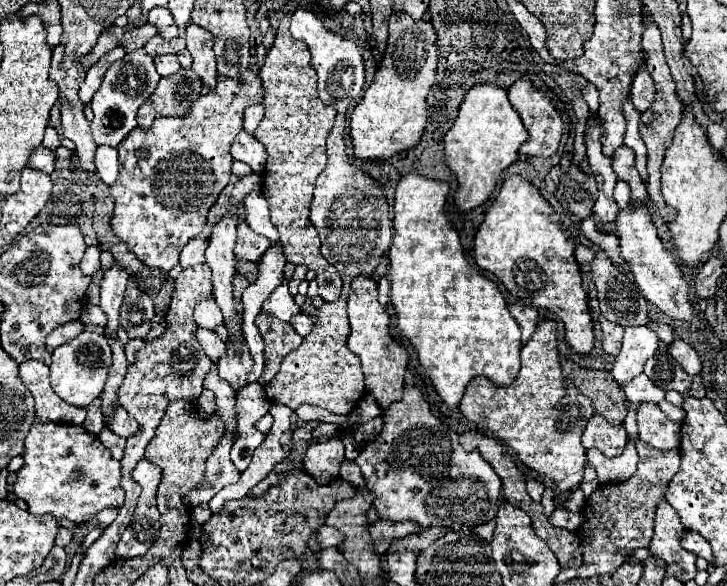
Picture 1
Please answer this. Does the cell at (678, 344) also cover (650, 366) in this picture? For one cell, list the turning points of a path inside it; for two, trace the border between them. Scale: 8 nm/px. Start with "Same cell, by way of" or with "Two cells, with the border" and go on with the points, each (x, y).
Two cells, with the border (668, 345), (670, 355), (692, 377)

